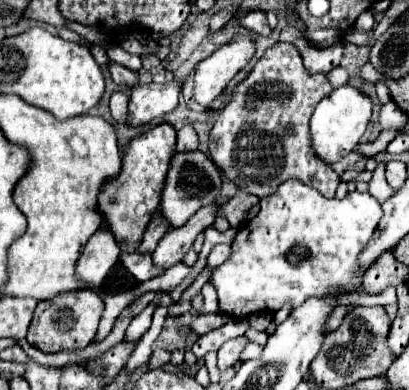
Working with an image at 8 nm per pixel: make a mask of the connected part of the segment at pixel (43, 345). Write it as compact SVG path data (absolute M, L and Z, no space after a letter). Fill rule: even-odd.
M74 290L52 300L38 304L32 324L28 328L26 340L42 352L62 352L62 350L80 350L86 348L98 330L98 322L104 312L104 300L94 290Z

